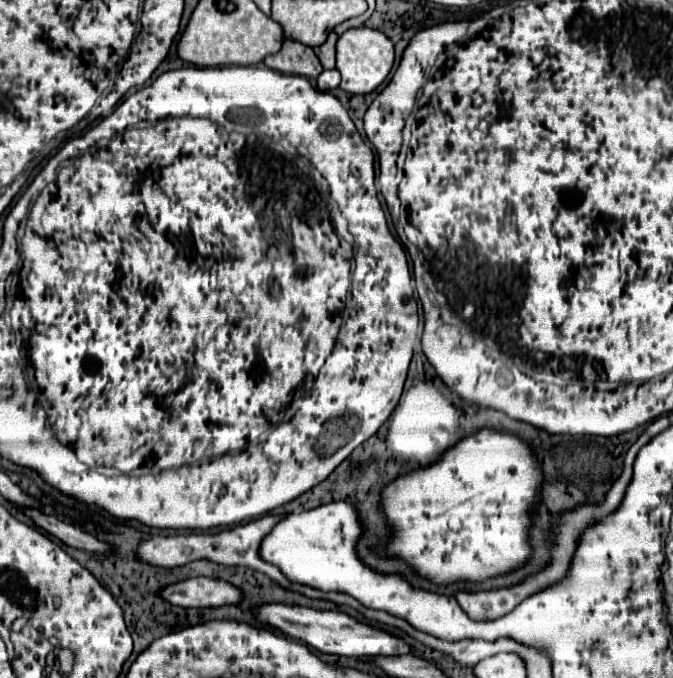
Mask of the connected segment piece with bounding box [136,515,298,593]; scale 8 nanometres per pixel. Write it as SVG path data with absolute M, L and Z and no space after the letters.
M266 515L262 519L256 519L256 521L250 521L246 525L238 525L234 529L226 529L226 531L220 531L220 533L191 532L189 534L175 534L171 536L154 536L138 543L136 559L140 563L148 563L148 565L162 567L162 569L182 567L182 565L188 565L188 563L200 561L200 559L206 559L206 561L212 561L212 563L218 563L218 565L224 565L224 567L246 567L246 569L254 569L254 571L260 571L260 573L268 575L282 589L298 593L294 583L288 583L288 579L284 579L284 575L280 575L280 571L276 571L276 567L272 567L270 563L260 561L260 557L258 557L260 539L264 539L264 535L278 521L280 521L280 517Z

